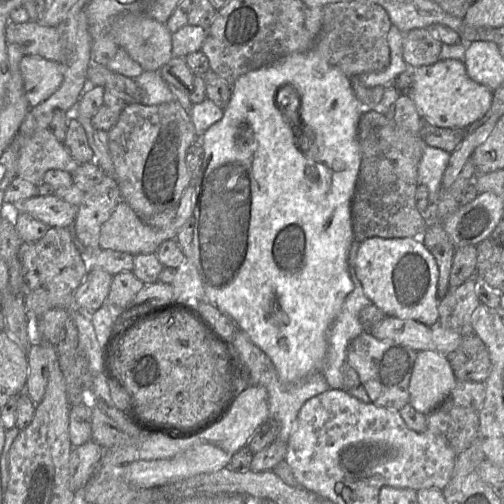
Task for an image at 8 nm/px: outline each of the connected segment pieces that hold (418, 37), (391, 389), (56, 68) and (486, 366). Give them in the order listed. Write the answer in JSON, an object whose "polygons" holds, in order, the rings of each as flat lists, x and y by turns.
{"polygons":[[[426,28,414,29,404,36,402,55,410,68,434,64,440,59,442,42,434,39]],[[364,331,351,342,346,356,373,404,400,410,409,403,409,383,417,357,412,348,391,339,378,339]],[[24,56,20,61,20,71,30,108,47,100,64,79,64,65,40,56]],[[470,324,462,332,460,345,446,355,457,381,485,382,492,370,489,351]]]}

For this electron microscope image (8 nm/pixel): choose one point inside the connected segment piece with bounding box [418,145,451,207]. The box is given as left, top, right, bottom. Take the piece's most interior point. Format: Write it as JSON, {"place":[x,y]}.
{"place":[433,164]}

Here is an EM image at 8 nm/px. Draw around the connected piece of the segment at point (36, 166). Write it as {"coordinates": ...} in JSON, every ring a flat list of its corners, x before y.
{"coordinates":[[49,129,37,132,23,146,17,167,17,176,39,186,48,170,58,169,72,173,80,164,69,154]]}

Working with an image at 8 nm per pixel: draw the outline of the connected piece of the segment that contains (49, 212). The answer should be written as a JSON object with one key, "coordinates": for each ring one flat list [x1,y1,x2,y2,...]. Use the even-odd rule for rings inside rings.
{"coordinates":[[56,195,34,196,17,204,17,210,42,221,49,227,71,228,78,207]]}

